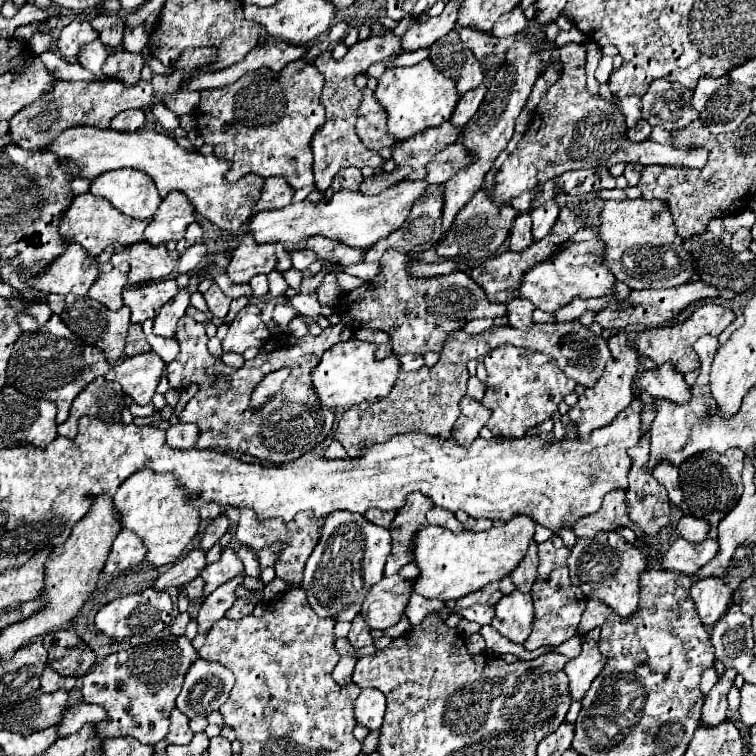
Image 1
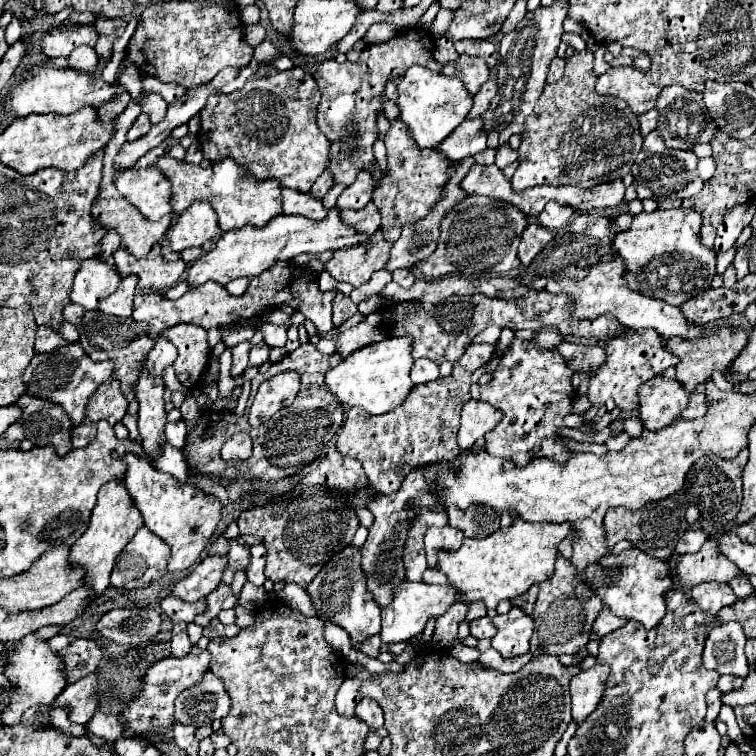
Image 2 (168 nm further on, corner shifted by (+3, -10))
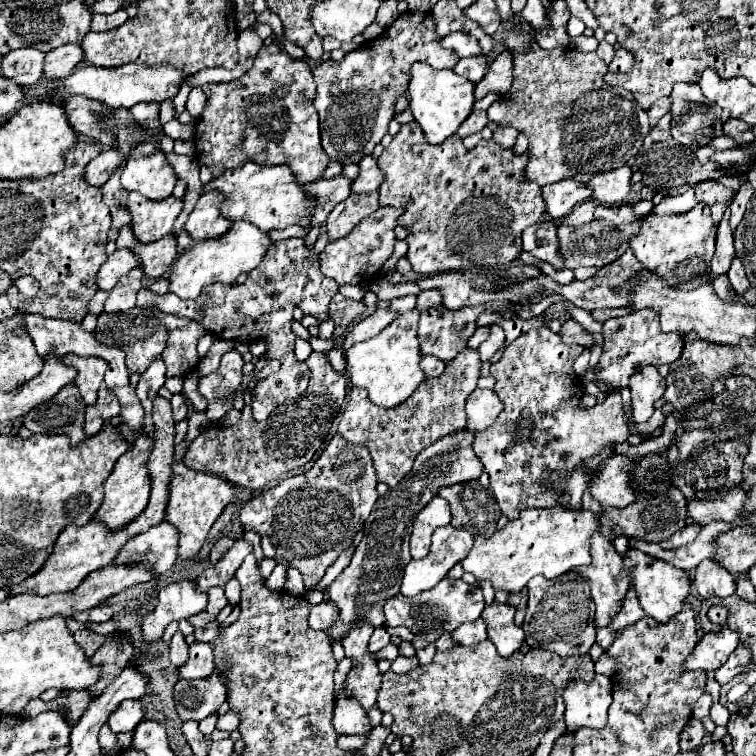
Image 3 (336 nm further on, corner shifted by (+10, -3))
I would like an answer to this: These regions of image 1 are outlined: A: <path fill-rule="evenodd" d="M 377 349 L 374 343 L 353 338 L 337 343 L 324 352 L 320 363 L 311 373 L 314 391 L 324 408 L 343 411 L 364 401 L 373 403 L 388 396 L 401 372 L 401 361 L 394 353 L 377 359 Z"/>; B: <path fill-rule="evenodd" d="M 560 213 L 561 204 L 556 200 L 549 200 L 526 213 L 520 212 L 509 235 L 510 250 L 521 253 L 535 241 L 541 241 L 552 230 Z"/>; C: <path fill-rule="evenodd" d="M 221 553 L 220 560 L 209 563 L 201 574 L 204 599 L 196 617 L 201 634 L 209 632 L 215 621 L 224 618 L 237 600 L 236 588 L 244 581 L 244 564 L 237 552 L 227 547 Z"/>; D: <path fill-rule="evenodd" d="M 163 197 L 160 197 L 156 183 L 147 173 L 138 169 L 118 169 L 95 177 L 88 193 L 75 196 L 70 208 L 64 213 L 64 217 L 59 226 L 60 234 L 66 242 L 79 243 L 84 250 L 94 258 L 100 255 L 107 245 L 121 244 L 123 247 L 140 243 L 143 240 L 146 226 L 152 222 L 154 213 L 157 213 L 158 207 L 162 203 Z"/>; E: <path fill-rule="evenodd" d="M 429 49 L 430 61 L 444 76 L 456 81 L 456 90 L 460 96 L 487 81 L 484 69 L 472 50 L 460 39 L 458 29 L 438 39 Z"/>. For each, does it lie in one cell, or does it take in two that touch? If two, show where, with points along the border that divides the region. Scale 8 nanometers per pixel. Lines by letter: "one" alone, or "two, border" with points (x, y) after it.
A: one
B: two, border (529, 212), (532, 223), (531, 232), (535, 240)
C: two, border (242, 574), (218, 586), (209, 595), (204, 597)
D: two, border (88, 192), (102, 196), (128, 216), (140, 219), (151, 218)
E: one

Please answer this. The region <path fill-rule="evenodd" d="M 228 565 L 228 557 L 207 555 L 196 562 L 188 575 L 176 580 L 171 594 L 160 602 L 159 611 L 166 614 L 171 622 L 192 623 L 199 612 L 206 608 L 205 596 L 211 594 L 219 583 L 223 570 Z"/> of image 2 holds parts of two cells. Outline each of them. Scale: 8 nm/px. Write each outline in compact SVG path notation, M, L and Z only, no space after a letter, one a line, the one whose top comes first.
M207 555L189 569L188 575L174 582L170 597L188 602L204 598L222 582L223 570L226 569L227 565L228 557Z
M168 596L161 600L159 611L166 614L174 624L179 621L188 624L194 622L195 616L199 612L203 612L205 608L205 598L198 599L195 602L188 602Z

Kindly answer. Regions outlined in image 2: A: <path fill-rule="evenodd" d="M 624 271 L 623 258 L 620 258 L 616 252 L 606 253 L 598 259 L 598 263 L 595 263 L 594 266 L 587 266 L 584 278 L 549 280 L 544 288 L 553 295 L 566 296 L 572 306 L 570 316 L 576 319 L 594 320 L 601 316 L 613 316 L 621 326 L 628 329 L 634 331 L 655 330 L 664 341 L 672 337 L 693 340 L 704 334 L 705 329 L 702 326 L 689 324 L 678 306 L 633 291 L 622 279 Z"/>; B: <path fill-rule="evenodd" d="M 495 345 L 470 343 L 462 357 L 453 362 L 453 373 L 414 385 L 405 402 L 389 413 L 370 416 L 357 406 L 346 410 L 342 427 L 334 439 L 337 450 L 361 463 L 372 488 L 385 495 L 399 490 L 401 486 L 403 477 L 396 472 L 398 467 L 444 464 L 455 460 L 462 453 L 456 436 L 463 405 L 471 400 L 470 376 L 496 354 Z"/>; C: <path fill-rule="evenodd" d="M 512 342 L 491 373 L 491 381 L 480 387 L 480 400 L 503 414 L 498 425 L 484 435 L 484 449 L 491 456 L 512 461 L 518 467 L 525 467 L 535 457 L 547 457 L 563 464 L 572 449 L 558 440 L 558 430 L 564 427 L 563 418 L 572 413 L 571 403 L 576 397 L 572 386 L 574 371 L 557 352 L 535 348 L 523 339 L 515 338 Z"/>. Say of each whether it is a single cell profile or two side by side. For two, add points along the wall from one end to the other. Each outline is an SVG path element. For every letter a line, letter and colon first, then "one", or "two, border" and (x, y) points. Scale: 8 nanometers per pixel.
A: one
B: one
C: one

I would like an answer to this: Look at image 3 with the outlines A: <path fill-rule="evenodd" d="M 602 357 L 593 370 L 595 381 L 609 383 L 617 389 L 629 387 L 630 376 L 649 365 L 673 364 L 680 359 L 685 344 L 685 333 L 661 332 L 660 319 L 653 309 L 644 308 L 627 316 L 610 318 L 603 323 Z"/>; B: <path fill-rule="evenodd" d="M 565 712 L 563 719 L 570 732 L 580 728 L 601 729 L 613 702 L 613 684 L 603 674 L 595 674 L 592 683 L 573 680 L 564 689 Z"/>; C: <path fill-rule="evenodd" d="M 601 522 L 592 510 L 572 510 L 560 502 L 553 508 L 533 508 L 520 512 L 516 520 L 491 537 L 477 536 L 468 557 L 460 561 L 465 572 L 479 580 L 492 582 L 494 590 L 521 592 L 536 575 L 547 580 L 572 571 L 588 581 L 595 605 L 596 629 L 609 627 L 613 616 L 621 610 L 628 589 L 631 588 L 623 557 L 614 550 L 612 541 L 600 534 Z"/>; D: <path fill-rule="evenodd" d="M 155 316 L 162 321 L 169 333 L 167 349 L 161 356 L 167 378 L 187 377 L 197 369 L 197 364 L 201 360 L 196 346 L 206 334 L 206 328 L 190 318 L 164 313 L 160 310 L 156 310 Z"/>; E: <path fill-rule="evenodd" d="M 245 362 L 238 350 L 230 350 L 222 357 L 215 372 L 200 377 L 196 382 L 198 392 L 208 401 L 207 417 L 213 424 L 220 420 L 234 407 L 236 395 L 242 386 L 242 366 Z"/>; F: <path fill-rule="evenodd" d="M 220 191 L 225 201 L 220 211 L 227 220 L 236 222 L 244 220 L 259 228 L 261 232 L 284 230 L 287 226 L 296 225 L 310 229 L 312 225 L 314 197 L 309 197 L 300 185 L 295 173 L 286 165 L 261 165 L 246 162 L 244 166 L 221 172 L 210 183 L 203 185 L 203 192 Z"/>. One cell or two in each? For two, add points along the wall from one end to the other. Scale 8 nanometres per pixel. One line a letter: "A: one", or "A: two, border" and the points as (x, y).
A: one
B: one
C: two, border (597, 532), (590, 538), (590, 562), (574, 570)
D: one
E: one
F: one

